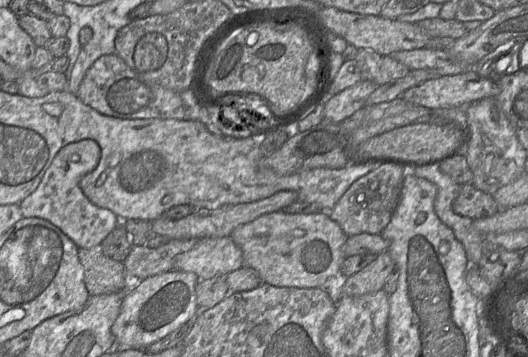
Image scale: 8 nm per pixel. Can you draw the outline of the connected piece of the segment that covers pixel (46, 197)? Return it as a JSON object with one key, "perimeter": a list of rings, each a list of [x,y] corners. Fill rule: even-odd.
{"perimeter":[[[90,139],[70,143],[61,148],[36,190],[18,204],[23,217],[48,220],[70,238],[78,248],[99,247],[121,221],[112,211],[93,204],[79,186],[81,178],[96,168],[100,156],[99,145]]]}

